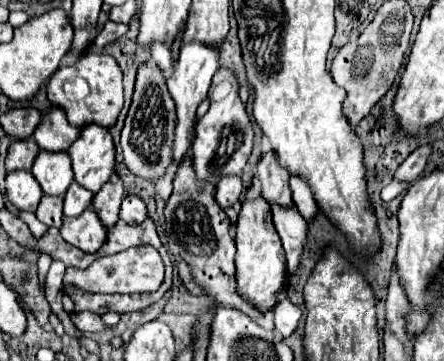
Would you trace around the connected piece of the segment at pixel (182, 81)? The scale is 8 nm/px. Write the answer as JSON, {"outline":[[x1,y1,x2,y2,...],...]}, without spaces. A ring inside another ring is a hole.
{"outline":[[185,44,181,46,181,54,175,66,175,72,167,78,167,88,175,100,175,110,177,110,177,126,175,126,175,144,173,144,173,158,171,158,171,166,177,168,189,154,193,138,195,138,195,112,197,106,207,98,209,86,211,86,211,78,217,72,219,64,219,50,203,46,203,44]]}

